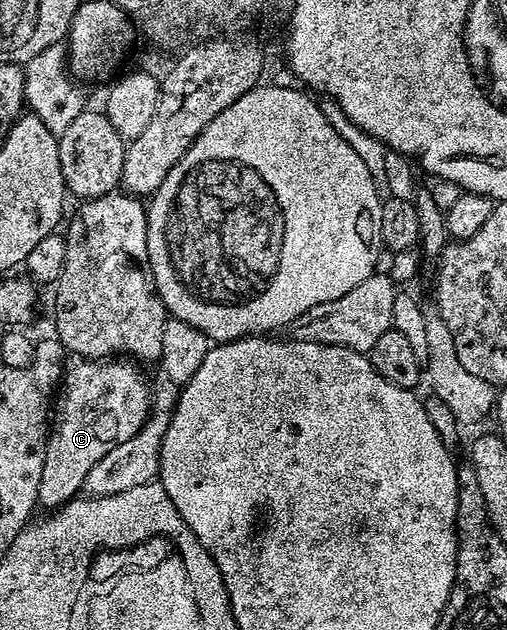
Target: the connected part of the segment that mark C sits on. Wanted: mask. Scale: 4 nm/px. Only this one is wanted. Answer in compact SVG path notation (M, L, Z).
M130 358L84 359L76 364L76 367L66 368L53 403L53 422L49 427L45 465L41 469L41 485L37 485L40 508L58 509L76 498L83 490L83 482L89 469L119 442L133 437L146 422L153 407L147 379Z

